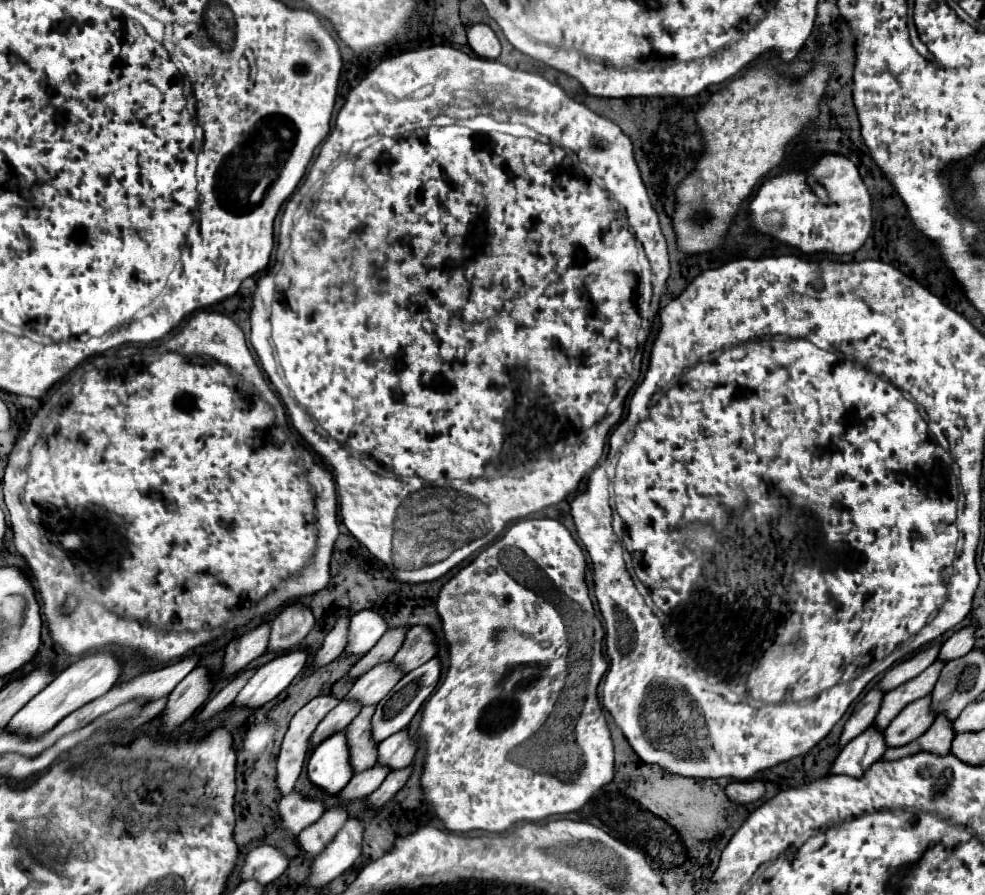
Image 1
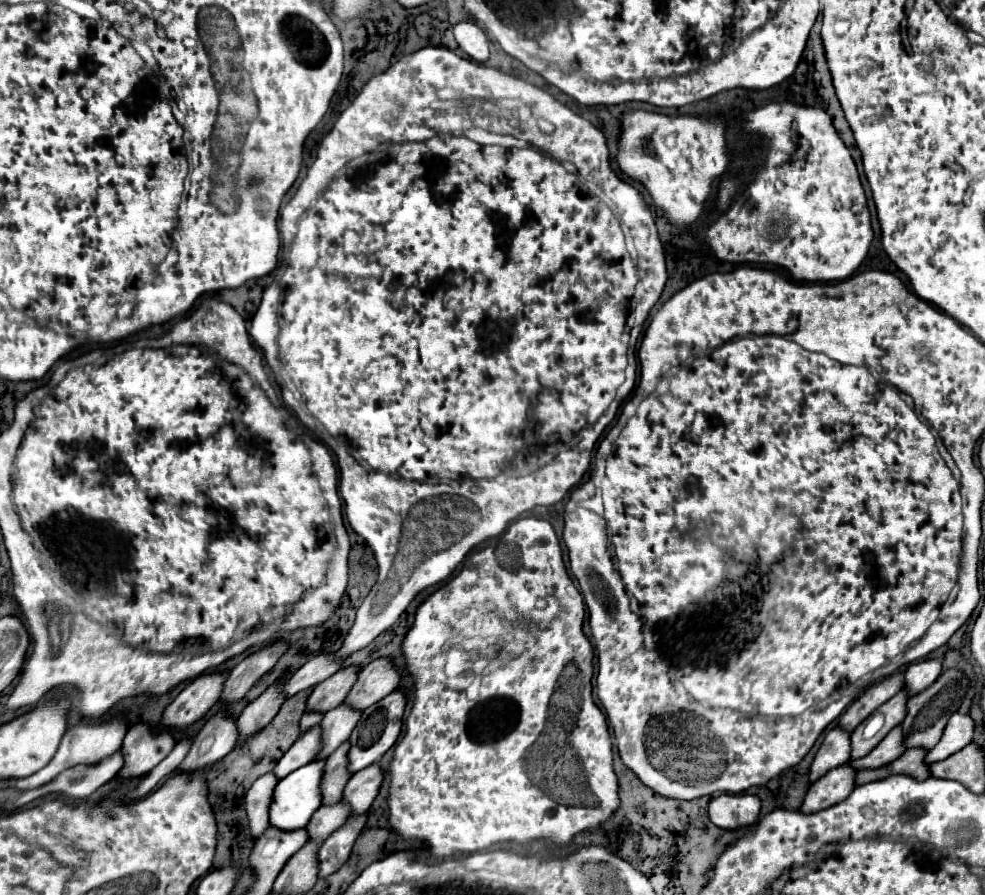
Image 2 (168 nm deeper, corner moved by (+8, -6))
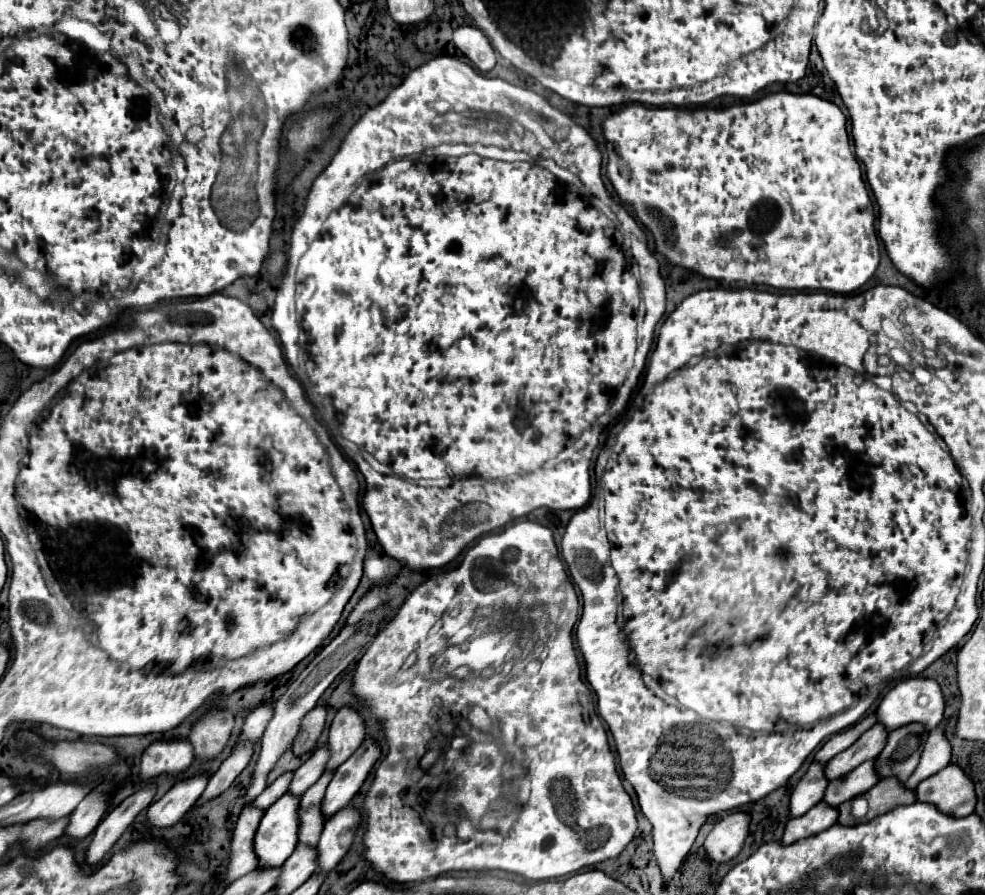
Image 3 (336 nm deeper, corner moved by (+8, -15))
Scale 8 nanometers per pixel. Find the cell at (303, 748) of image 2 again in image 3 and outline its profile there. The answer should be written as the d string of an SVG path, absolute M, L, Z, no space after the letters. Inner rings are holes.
M285 773L285 775L281 775L275 783L271 783L251 805L253 807L257 807L257 809L261 809L261 811L267 811L281 795L285 795L285 791L287 791L287 783L291 781L291 775L293 773Z

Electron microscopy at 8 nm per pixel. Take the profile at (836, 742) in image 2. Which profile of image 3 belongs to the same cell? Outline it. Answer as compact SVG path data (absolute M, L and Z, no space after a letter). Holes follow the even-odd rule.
M811 763L809 771L803 775L803 779L797 783L797 787L791 791L789 799L789 819L805 815L811 807L815 807L827 789L827 779L823 775L823 769L819 763Z

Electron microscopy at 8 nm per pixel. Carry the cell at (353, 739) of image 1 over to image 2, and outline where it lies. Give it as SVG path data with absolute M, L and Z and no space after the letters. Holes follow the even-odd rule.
M343 742L343 746L339 746L335 750L335 754L331 754L331 758L327 758L327 766L325 766L325 774L323 774L323 804L333 804L341 798L343 794L343 786L347 786L351 772L347 770L347 750L349 750L349 742Z

